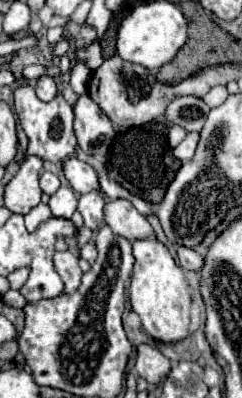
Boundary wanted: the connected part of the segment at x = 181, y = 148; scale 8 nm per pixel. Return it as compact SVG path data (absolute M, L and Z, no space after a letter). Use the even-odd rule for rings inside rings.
M189 132L189 134L185 136L185 140L183 140L177 148L173 148L175 158L179 158L181 162L191 160L191 158L193 158L193 152L195 152L195 148L197 148L197 142L199 142L199 134L197 134L197 132Z

